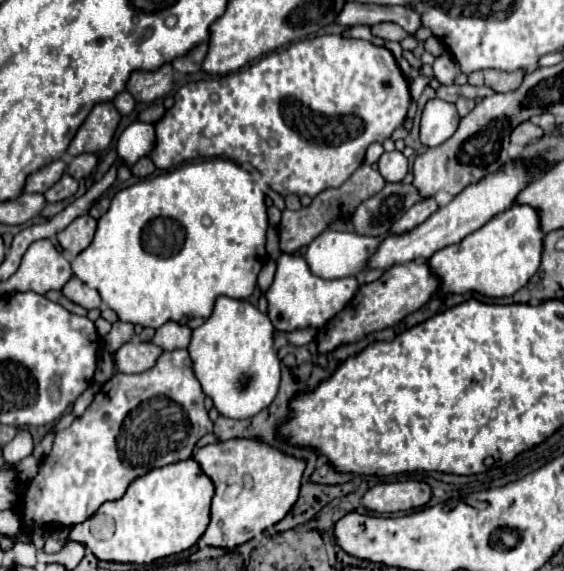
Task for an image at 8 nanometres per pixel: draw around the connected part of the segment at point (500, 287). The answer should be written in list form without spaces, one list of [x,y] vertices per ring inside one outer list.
[[[512,206],[500,218],[492,218],[460,244],[446,246],[428,260],[432,276],[438,280],[440,294],[478,292],[488,298],[512,296],[518,292],[540,266],[542,230],[532,206]]]

